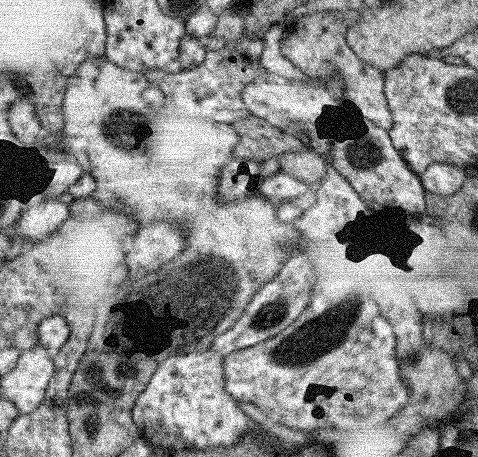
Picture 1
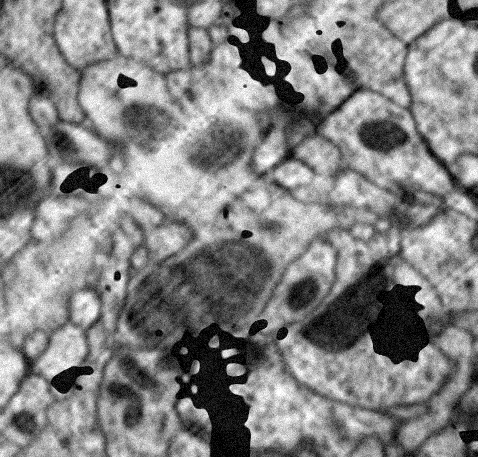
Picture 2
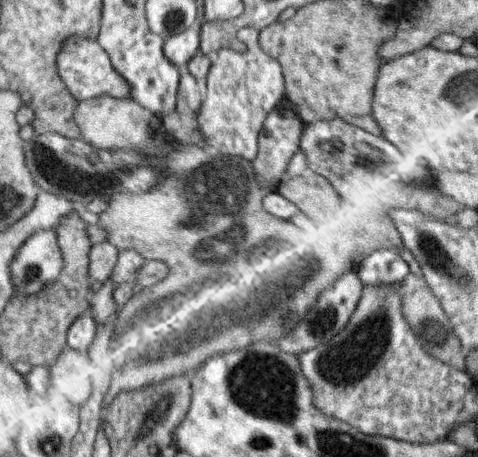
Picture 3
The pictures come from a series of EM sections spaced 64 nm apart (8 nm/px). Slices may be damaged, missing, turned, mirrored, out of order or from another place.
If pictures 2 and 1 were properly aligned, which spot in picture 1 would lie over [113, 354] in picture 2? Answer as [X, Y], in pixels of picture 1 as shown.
[79, 369]

